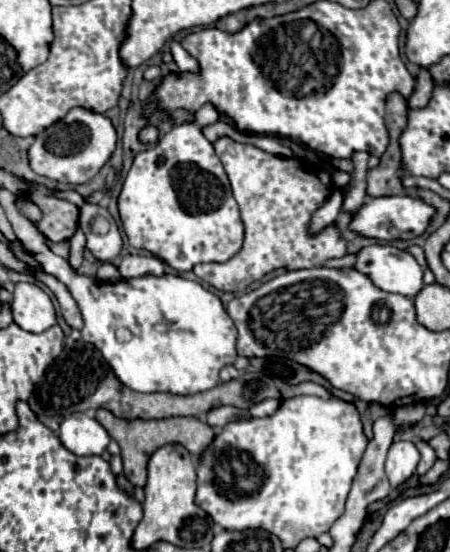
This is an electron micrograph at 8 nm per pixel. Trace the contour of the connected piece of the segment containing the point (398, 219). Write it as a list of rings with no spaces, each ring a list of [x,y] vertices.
[[[384,196],[384,198],[370,198],[358,212],[352,214],[350,230],[364,236],[364,238],[376,238],[376,240],[412,240],[420,236],[430,218],[434,214],[434,208],[424,204],[418,198],[408,196]]]

